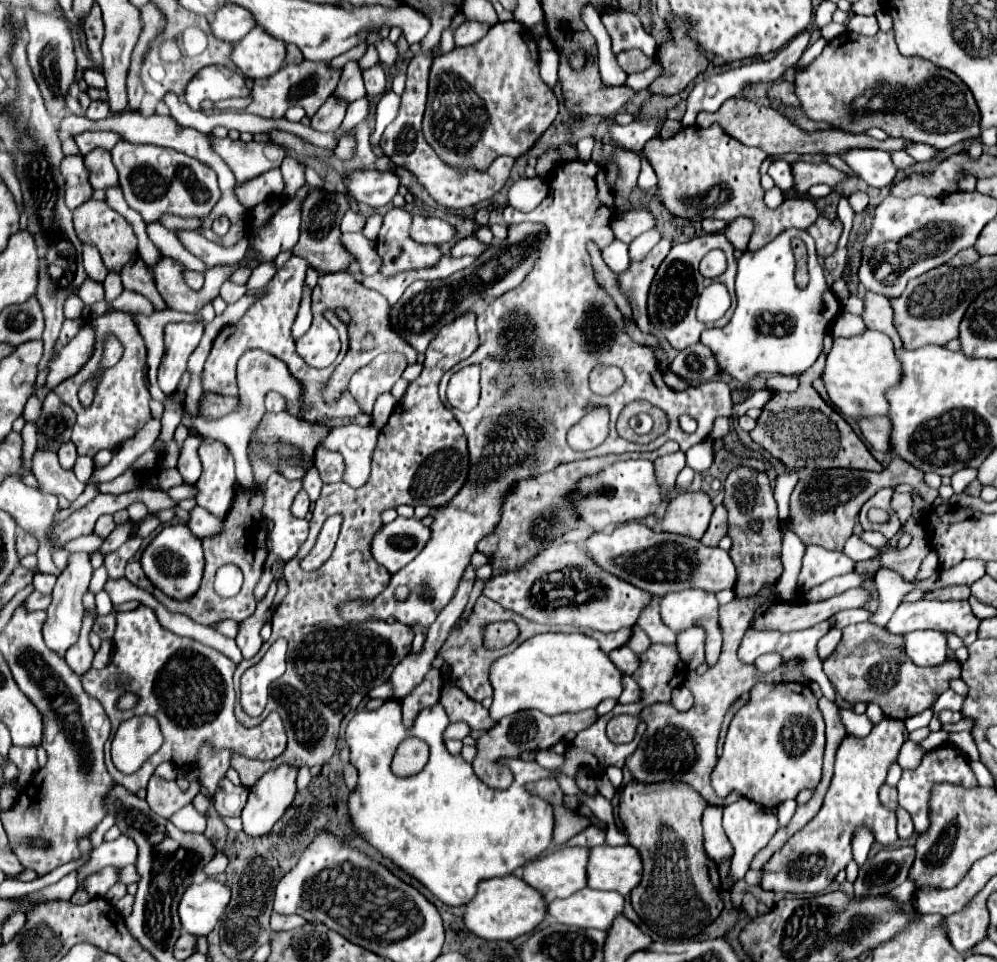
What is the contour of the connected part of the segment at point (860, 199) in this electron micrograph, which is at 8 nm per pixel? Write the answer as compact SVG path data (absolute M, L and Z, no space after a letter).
M854 191L848 199L850 199L850 205L852 205L852 209L856 213L862 213L866 209L866 205L868 205L868 195L864 191Z

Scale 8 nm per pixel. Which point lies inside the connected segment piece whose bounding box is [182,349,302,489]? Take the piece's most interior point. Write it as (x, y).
(258, 372)

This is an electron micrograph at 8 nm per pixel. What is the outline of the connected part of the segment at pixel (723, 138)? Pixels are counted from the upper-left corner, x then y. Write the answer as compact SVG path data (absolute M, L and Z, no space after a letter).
M698 125L684 127L670 139L650 139L644 149L646 159L658 175L658 195L672 215L688 221L714 217L724 219L726 223L736 217L750 217L754 221L754 231L748 244L749 251L768 244L784 229L808 229L818 217L814 203L802 197L786 199L776 213L768 209L762 201L764 189L760 187L760 165L766 153L734 141L730 135L720 131L718 125L712 125L710 129Z

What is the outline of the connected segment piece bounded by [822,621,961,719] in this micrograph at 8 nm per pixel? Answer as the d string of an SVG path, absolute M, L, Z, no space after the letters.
M868 621L846 627L838 647L822 665L836 693L846 703L878 703L888 719L908 719L922 713L944 693L944 689L948 689L948 679L958 679L961 673L961 664L949 659L936 667L914 665L904 655L900 635L888 635L886 629Z

